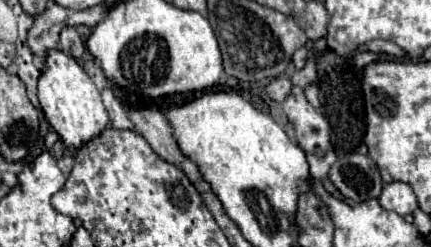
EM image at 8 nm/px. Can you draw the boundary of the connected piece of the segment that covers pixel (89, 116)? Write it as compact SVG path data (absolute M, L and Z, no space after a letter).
M60 49L46 51L46 71L42 71L38 79L38 99L48 123L56 129L68 147L80 147L104 131L110 123L108 113L102 105L102 97L92 79L76 63L76 59L64 55Z

